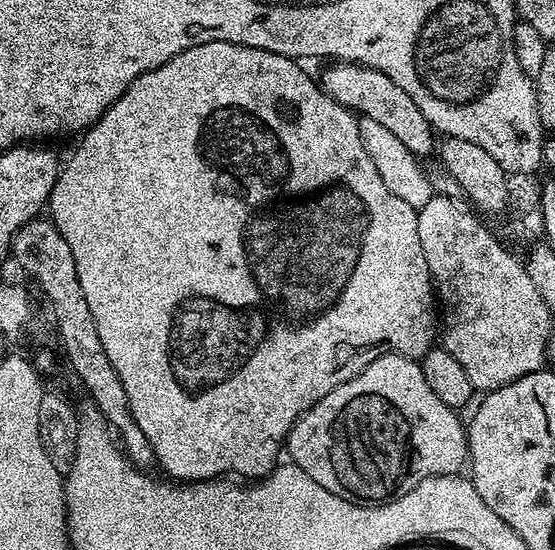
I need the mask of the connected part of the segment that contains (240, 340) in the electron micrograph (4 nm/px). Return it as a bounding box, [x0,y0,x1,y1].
[47,42,438,482]

